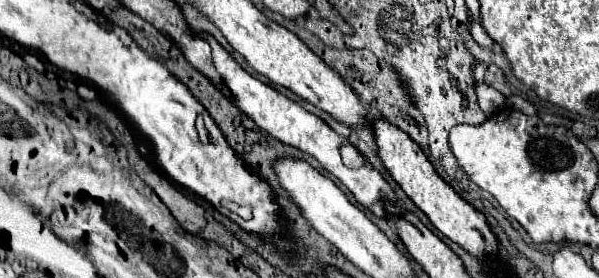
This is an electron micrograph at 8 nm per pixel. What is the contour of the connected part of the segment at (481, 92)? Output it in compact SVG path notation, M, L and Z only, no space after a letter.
M475 81L474 84L478 104L488 117L504 108L506 101L504 95L485 83L478 83Z

